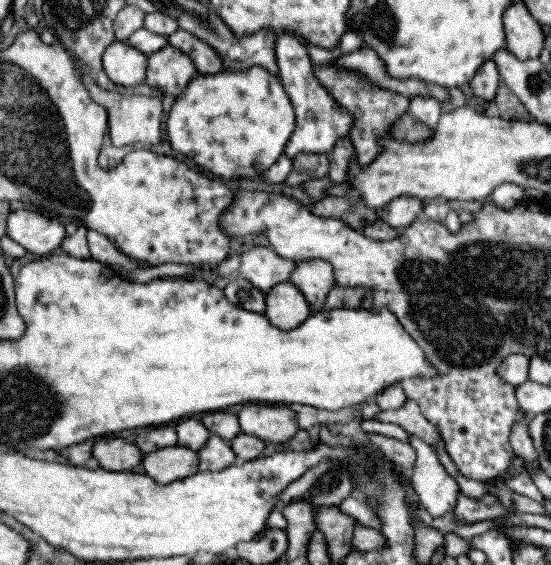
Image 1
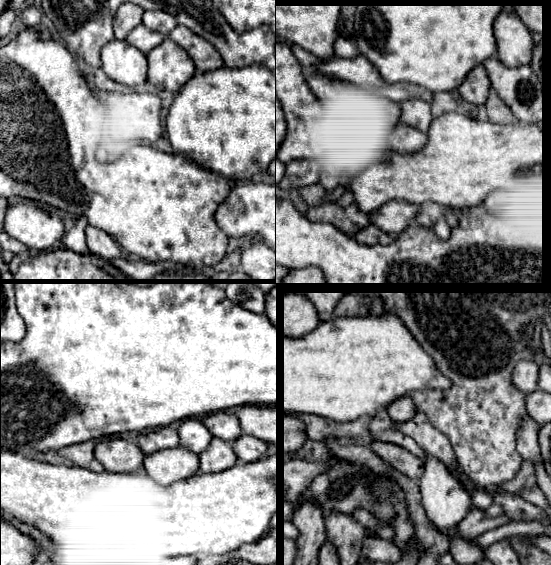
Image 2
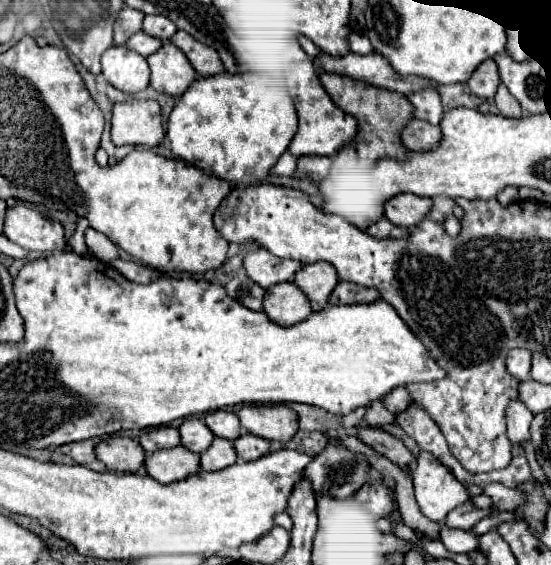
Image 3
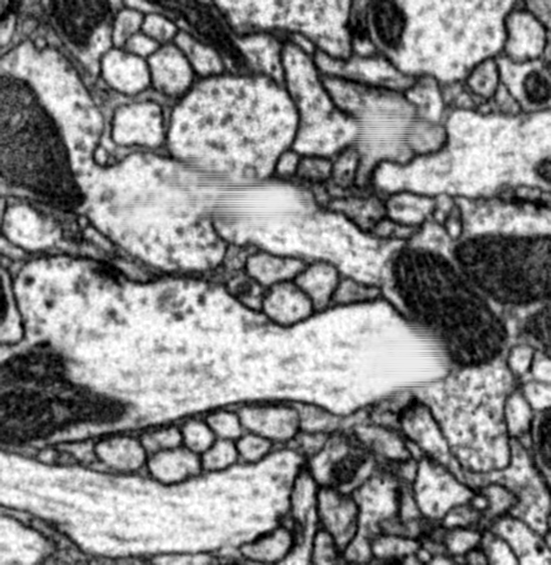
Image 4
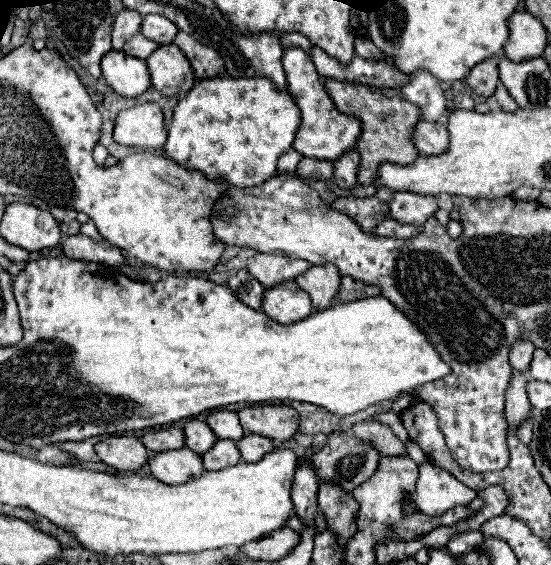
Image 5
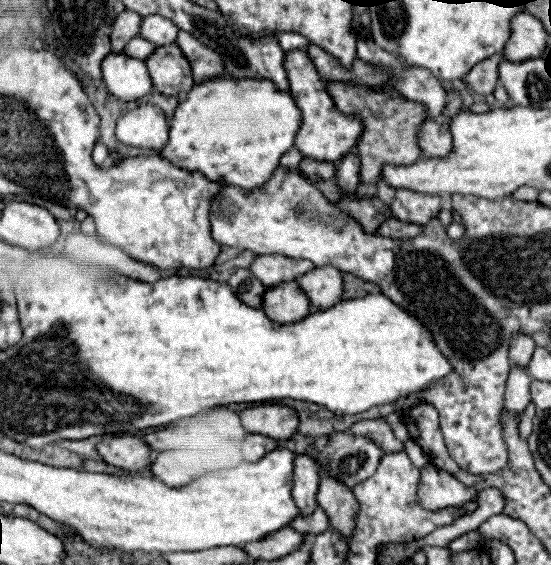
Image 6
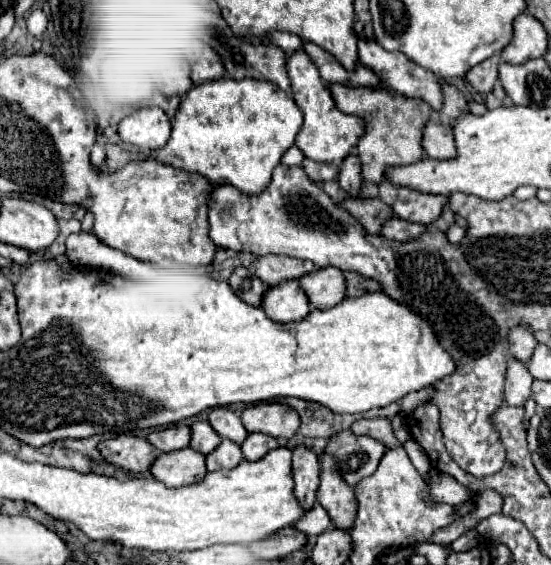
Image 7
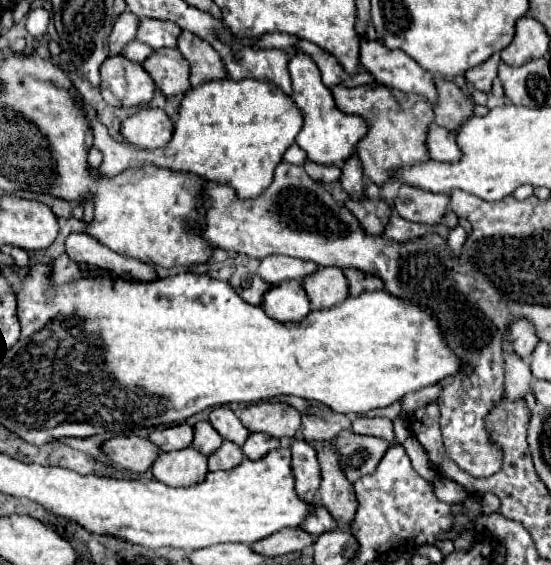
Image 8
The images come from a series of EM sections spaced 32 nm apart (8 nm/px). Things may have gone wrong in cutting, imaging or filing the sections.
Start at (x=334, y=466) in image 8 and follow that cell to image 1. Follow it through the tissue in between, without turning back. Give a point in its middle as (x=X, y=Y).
(x=338, y=527)

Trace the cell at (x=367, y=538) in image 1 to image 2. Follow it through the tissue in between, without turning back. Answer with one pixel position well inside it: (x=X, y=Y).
(x=377, y=550)

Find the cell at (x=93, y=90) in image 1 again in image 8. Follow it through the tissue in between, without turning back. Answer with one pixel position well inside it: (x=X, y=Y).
(x=150, y=129)

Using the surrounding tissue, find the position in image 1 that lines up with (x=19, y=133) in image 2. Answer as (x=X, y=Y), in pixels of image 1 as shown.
(x=20, y=137)

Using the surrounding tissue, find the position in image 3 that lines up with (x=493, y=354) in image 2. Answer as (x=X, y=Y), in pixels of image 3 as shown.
(x=485, y=344)

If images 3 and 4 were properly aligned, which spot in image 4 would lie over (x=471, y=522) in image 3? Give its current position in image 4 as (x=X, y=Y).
(x=471, y=522)

